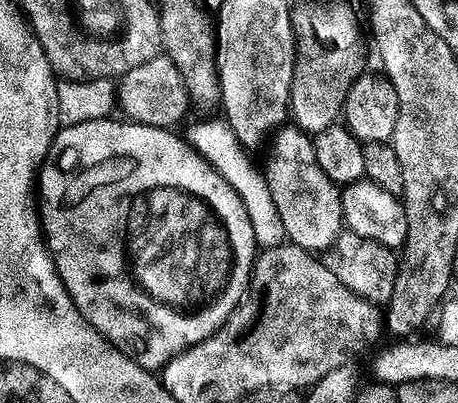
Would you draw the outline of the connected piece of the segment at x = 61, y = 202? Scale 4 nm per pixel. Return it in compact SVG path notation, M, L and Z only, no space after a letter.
M106 119L99 121L77 123L75 126L64 125L59 132L55 134L51 150L47 153L47 158L43 160L43 166L39 169L37 178L37 208L39 210L39 223L43 226L43 236L47 251L51 258L55 261L55 270L61 279L63 286L69 291L69 295L73 299L73 303L77 307L77 311L81 311L81 315L85 315L85 319L95 328L110 345L117 347L117 351L121 351L129 359L133 359L143 369L152 371L162 370L164 365L169 364L179 353L184 353L189 347L193 347L197 343L201 343L206 337L212 337L224 323L227 322L227 316L230 315L235 308L238 307L240 299L247 292L247 284L251 278L251 268L255 265L257 256L257 246L255 236L253 235L253 223L249 223L249 215L245 211L245 203L241 203L241 199L237 195L237 191L233 191L233 187L229 187L229 183L225 183L225 179L221 179L219 172L208 163L208 161L199 154L197 150L188 145L182 136L179 137L175 131L171 129L158 129L152 125L140 125L131 119L123 119L127 121L113 121L114 119Z

